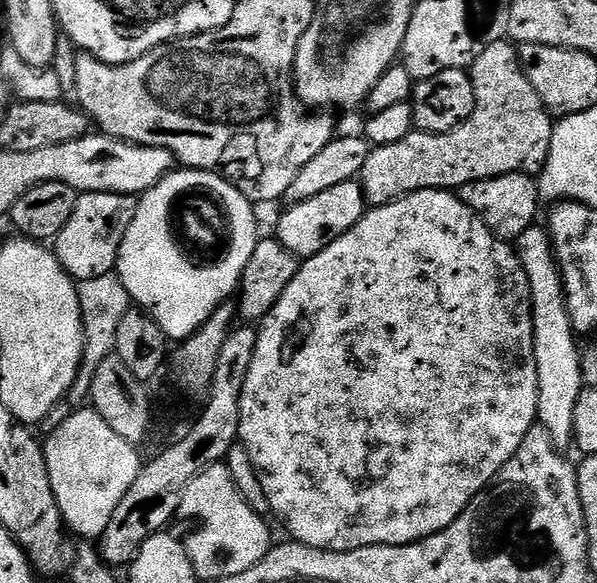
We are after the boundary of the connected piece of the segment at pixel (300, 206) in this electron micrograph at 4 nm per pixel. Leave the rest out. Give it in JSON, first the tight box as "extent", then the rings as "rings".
{"extent":[274,180,366,260],"rings":[[[356,180],[334,184],[334,188],[326,188],[326,192],[310,196],[310,200],[293,202],[287,209],[274,230],[274,237],[297,258],[307,260],[358,224],[366,209],[364,189]]]}

